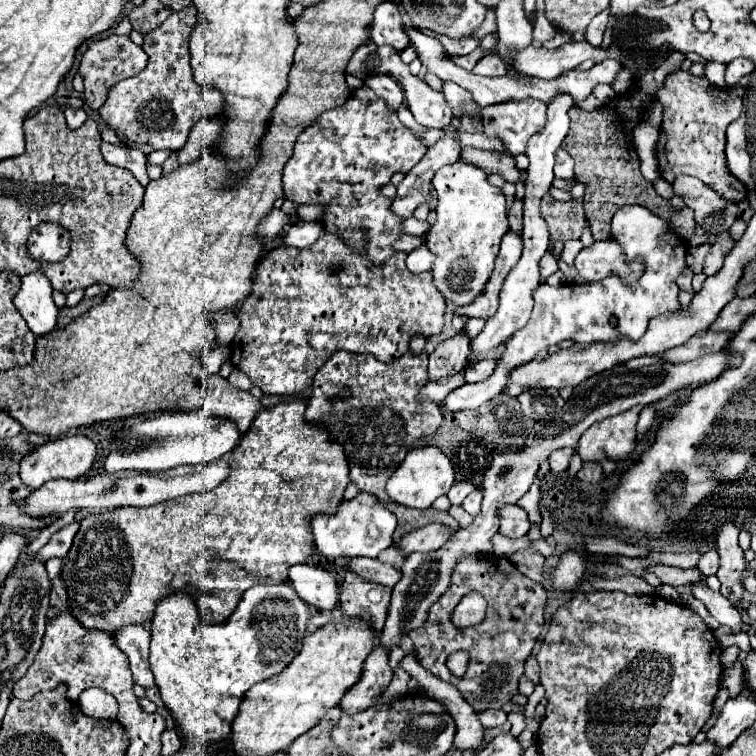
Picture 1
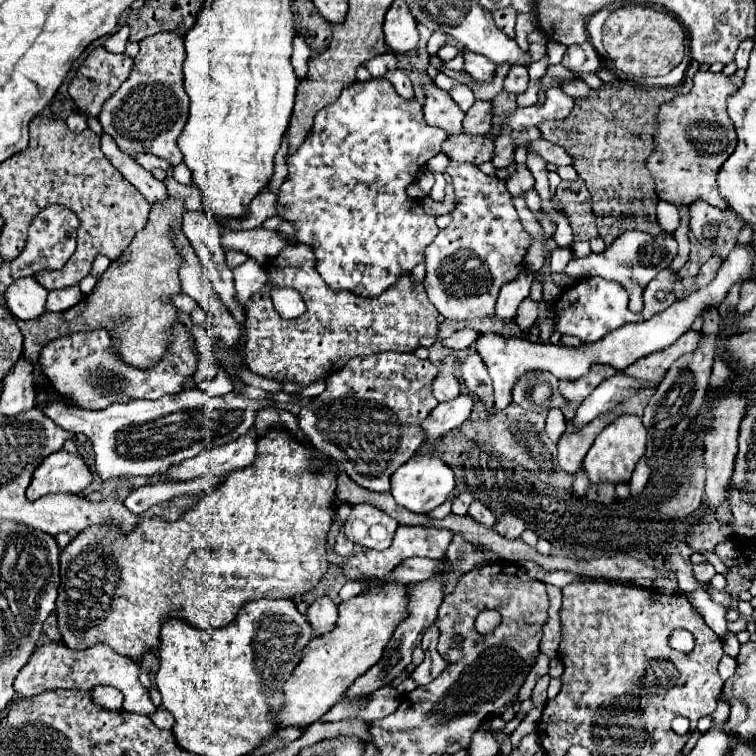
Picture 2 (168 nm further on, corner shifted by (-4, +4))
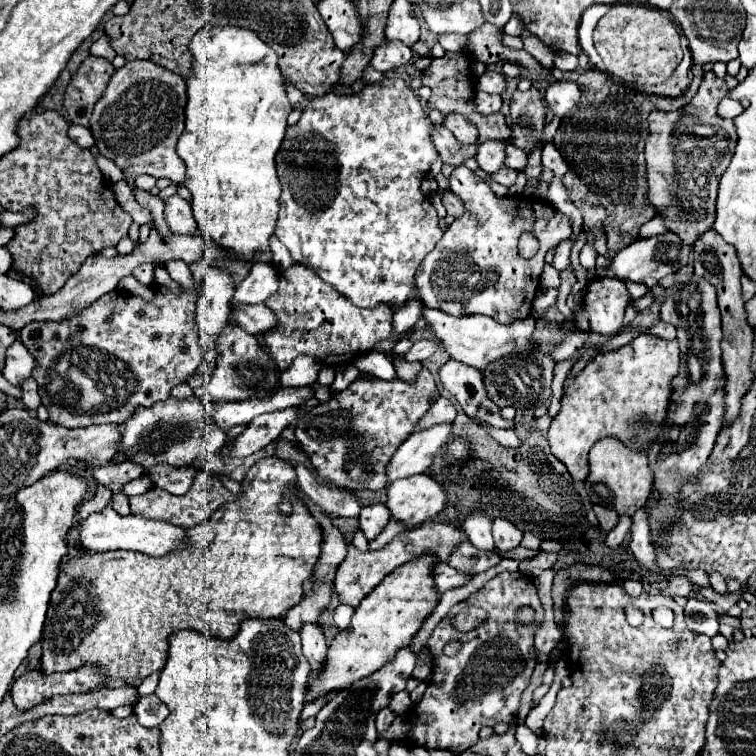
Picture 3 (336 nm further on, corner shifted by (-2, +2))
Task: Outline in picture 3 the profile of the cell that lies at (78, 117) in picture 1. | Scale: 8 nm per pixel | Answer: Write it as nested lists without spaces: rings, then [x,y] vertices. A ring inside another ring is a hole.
[[[71,124],[71,128],[69,128],[69,138],[71,138],[75,144],[83,146],[83,148],[91,148],[93,142],[95,142],[89,128],[85,128],[85,126],[75,126],[75,124]]]

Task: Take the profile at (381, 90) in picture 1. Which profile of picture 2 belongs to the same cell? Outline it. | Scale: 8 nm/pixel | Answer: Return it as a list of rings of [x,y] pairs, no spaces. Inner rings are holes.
[[[385,52],[385,54],[376,56],[369,60],[369,62],[365,62],[363,66],[369,70],[369,74],[373,78],[383,78],[385,72],[396,69],[396,64],[397,60],[395,60],[395,56],[391,52]]]

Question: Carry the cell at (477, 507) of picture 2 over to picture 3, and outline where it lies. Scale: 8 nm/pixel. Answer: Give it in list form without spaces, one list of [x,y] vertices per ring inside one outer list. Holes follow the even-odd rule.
[[[471,514],[465,518],[463,530],[469,534],[469,540],[475,548],[483,552],[493,552],[493,536],[491,536],[491,520],[483,514]]]

